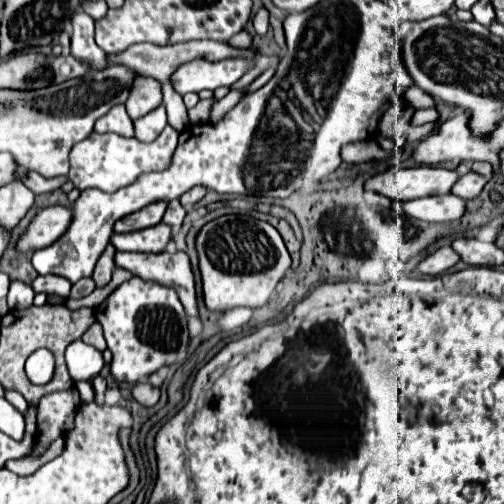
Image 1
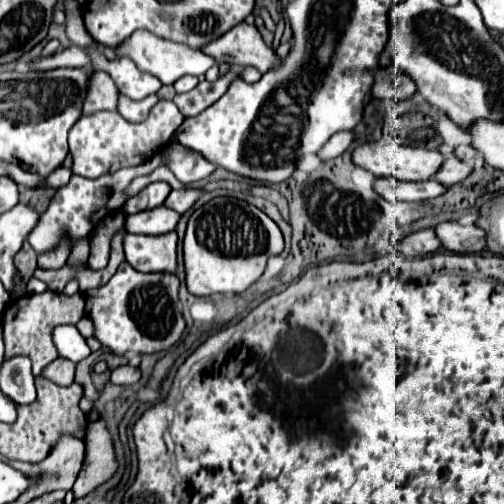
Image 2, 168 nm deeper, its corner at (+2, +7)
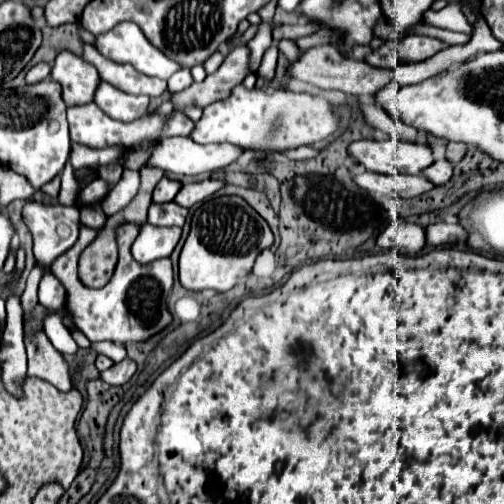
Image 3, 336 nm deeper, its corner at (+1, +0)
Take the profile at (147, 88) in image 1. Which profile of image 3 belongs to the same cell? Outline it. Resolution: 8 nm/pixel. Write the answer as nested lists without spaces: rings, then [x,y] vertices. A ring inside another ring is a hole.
[[[84,42],[84,56],[88,64],[92,64],[104,82],[120,88],[128,94],[144,94],[144,96],[160,96],[166,90],[166,82],[160,78],[150,78],[134,70],[130,64],[116,64],[108,58],[104,58],[92,44]]]

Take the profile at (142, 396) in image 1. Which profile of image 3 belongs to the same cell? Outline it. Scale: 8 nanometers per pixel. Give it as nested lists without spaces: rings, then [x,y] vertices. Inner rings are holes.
[[[126,358],[126,360],[122,360],[120,364],[114,364],[114,366],[108,368],[106,372],[102,372],[100,378],[102,378],[106,384],[122,386],[122,384],[126,384],[134,374],[136,374],[136,362],[132,362],[130,358]]]

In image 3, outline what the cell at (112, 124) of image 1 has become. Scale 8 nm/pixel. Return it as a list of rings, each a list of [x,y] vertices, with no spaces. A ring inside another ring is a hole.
[[[66,50],[60,52],[54,60],[50,76],[62,84],[64,102],[68,106],[82,106],[94,102],[94,94],[100,84],[100,74],[80,56],[74,56]]]

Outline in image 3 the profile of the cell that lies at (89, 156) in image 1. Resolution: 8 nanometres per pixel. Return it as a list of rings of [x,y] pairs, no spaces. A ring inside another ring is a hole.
[[[90,102],[84,106],[74,106],[68,108],[68,122],[70,122],[70,138],[74,144],[82,144],[94,150],[102,150],[102,148],[110,148],[110,146],[120,146],[124,150],[132,150],[142,142],[152,142],[152,140],[164,140],[170,136],[188,136],[194,128],[194,122],[190,118],[186,118],[184,114],[156,114],[150,112],[134,122],[118,122],[112,120],[110,116],[106,116],[104,112],[100,112],[100,108]]]

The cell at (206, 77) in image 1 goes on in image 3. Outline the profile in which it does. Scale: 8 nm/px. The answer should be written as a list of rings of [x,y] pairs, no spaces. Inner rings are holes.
[[[122,22],[108,34],[98,36],[96,48],[102,56],[114,62],[128,62],[138,72],[146,76],[158,76],[162,80],[168,80],[182,68],[178,62],[152,46],[134,22]]]

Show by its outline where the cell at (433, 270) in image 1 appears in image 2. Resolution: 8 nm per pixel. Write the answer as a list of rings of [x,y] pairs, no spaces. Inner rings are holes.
[[[431,227],[427,229],[419,229],[415,233],[409,233],[407,237],[403,237],[401,241],[395,243],[395,249],[403,255],[403,257],[423,257],[429,255],[433,251],[437,251],[441,247],[439,239],[435,237],[435,231]]]

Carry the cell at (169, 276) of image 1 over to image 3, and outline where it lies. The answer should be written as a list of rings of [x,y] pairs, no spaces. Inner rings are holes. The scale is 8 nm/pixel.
[[[144,224],[140,228],[138,238],[132,244],[132,256],[140,264],[150,264],[160,258],[170,258],[172,250],[176,248],[180,240],[182,230],[178,226],[172,228],[156,228],[150,224]]]

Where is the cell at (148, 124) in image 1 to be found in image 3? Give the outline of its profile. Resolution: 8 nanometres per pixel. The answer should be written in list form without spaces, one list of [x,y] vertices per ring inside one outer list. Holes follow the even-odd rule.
[[[100,82],[94,102],[114,120],[132,122],[132,120],[138,120],[140,116],[148,114],[150,98],[148,96],[130,96],[106,82]]]

